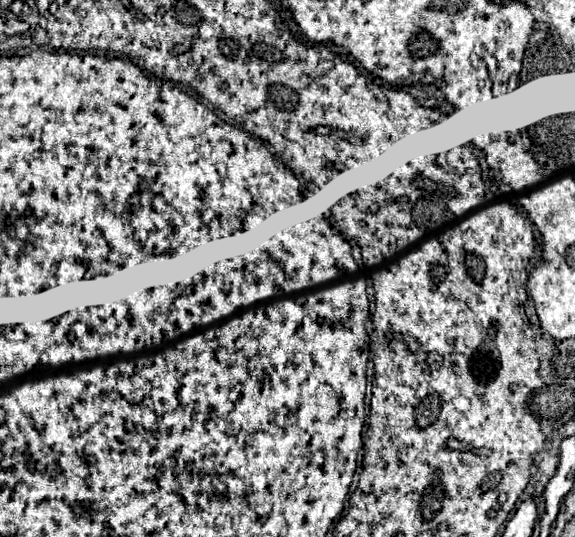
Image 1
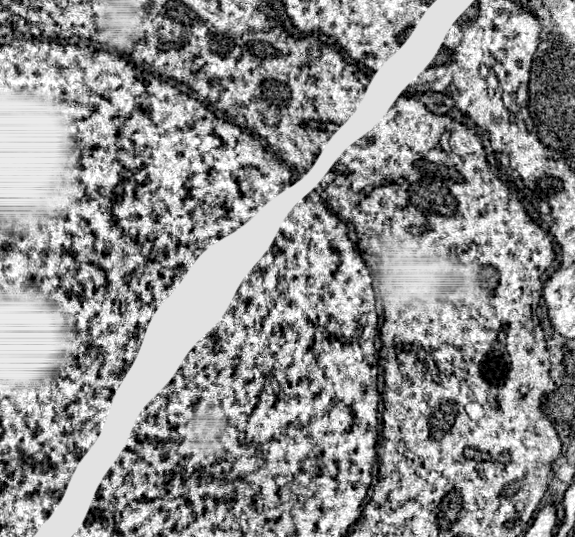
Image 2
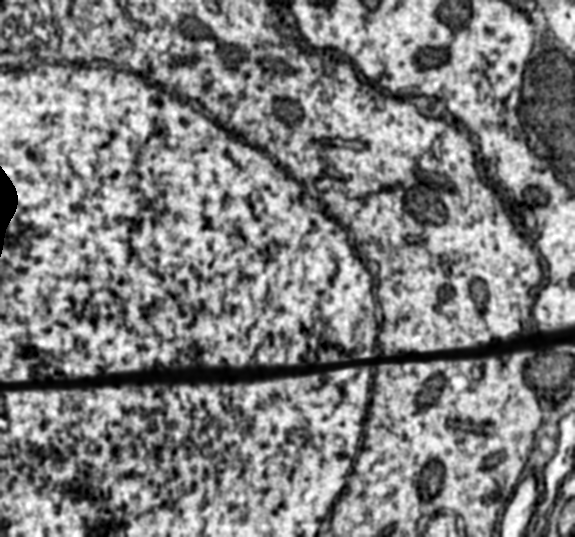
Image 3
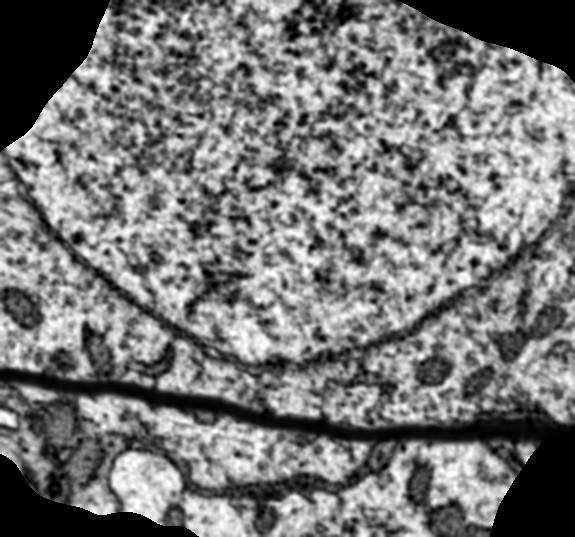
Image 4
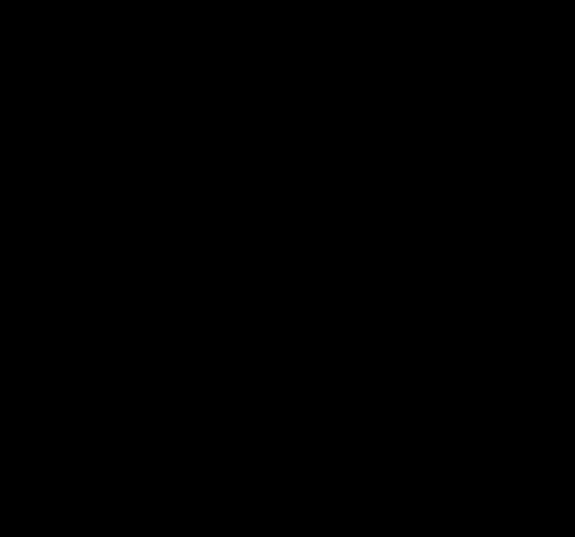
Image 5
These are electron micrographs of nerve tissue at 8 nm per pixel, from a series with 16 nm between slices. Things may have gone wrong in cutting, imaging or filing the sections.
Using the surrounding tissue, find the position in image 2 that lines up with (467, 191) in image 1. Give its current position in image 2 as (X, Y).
(471, 175)

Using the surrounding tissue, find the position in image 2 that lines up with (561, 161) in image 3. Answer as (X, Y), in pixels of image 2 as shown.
(574, 151)

